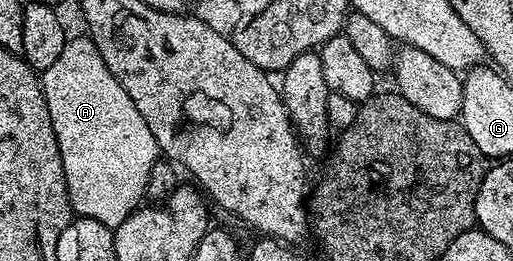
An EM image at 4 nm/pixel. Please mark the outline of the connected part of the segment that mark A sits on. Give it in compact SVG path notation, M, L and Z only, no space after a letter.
M89 36L82 37L68 37L65 48L61 48L61 56L57 56L49 69L42 71L43 95L53 124L53 136L57 136L72 211L78 217L101 220L101 224L114 228L140 209L149 184L149 172L153 172L161 155L153 132L149 132L149 124L145 124L141 112L137 112L137 104L129 100L129 92L121 88L117 76L113 76L105 60L101 60L95 41Z

